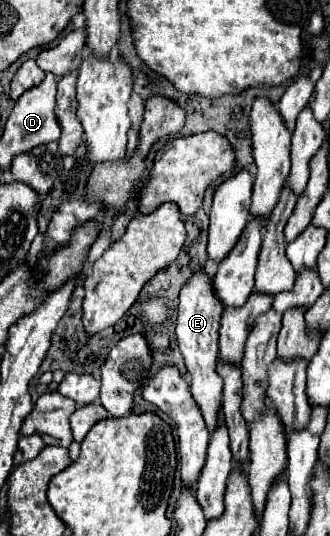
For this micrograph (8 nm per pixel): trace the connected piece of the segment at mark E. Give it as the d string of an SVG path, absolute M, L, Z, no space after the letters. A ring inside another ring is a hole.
M205 269L195 271L179 295L177 343L179 343L181 355L183 355L185 365L187 365L187 373L191 375L193 399L197 401L209 431L213 431L217 427L217 409L221 405L221 391L223 391L223 381L221 381L219 373L215 371L215 363L219 357L217 341L219 341L221 311L223 311L223 305L221 305L221 301L217 301L215 293L213 293L211 277L207 277Z

